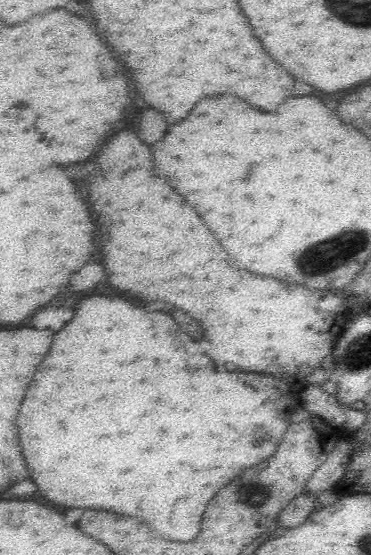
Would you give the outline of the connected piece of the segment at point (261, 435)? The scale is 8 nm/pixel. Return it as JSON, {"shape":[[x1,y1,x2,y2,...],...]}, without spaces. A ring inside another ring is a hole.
{"shape":[[89,297,89,299,79,301,73,313,73,319,61,331,55,333,49,353,45,355,43,363,33,375,33,383,29,387,29,393,25,395,25,401,19,411,19,419,17,419,23,457,27,461,31,479,39,487,39,493,47,497,49,501,63,503,67,507,105,509,105,511,115,511,115,513,123,513,129,517,137,517,139,521,145,521,151,529,159,531,165,539,193,539,199,533,199,523,203,519,209,499,223,485,233,481,241,471,271,457,277,451,277,445,281,443,285,435,285,427,289,427,289,399,293,399,293,393,289,389,285,391,285,387,281,387,281,383,269,375,245,373,245,371,237,371,237,373,235,371,233,373,213,371,213,367,209,367,209,359,201,355,199,351,201,351,199,343,193,341,181,329,177,329,173,325,171,315,165,315,161,311,147,313,143,307,135,307,133,303,125,299]]}

